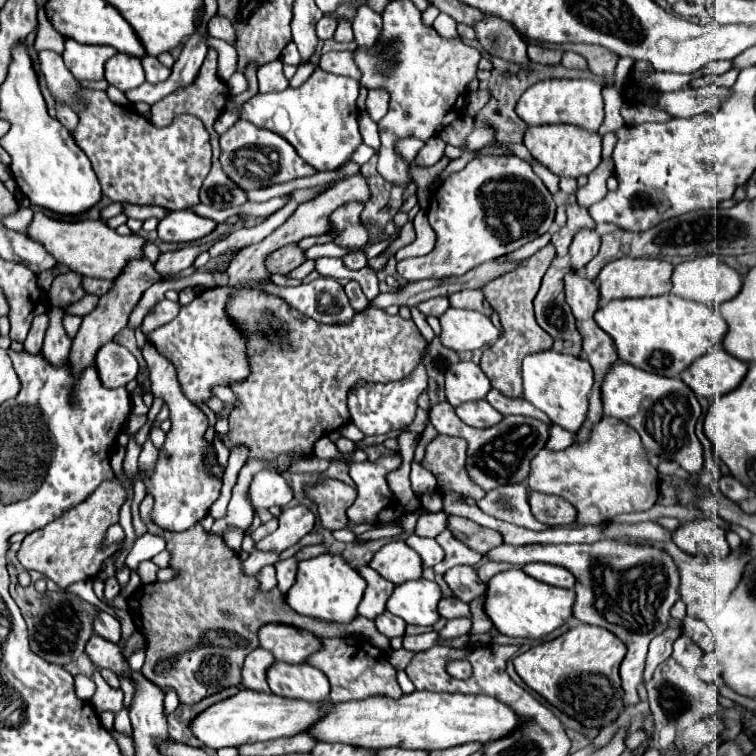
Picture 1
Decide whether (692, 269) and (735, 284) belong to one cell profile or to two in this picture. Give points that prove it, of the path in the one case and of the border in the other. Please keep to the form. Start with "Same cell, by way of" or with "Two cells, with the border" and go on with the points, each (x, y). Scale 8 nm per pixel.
Same cell, by way of (728, 277)

